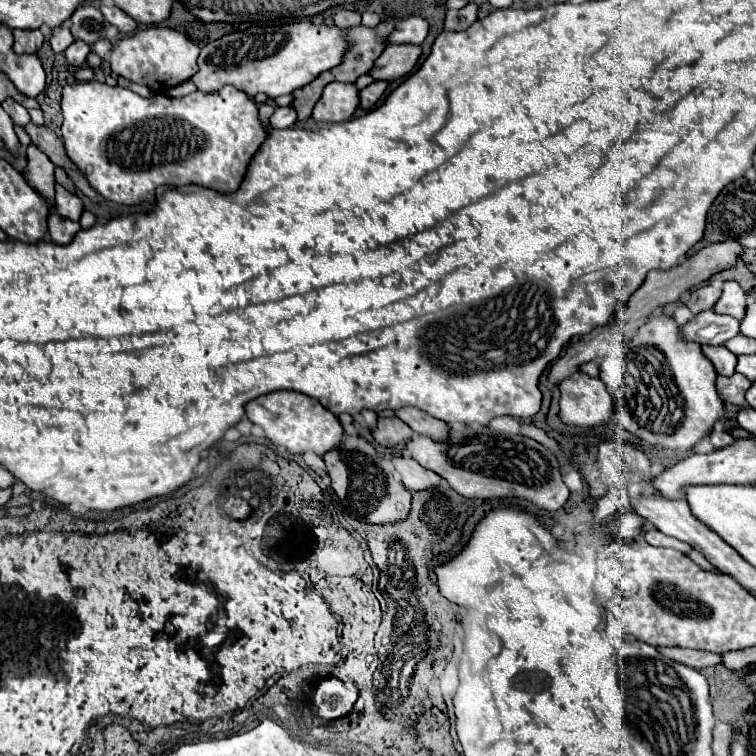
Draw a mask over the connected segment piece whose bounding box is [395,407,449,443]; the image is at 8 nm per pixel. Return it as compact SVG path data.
M403 407L395 411L397 417L401 421L405 421L415 435L423 435L423 437L431 437L435 441L447 441L449 439L449 425L443 423L441 419L435 419L431 415L427 415L421 409L415 407Z

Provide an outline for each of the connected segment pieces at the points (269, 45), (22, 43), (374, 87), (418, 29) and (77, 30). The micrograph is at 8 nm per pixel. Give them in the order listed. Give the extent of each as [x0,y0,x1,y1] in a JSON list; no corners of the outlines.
[[191,19,345,97],[13,29,43,55],[359,81,387,109],[387,17,429,45],[71,5,111,45]]

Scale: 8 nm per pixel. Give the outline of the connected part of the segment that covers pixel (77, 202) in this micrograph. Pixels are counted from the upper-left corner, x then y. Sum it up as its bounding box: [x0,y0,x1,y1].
[55,183,83,221]

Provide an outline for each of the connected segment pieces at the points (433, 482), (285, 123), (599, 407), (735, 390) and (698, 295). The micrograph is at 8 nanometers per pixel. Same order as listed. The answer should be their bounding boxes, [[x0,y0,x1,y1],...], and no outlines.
[[393,455,443,491],[269,107,297,129],[559,373,613,427],[717,373,751,405],[687,285,721,313]]

